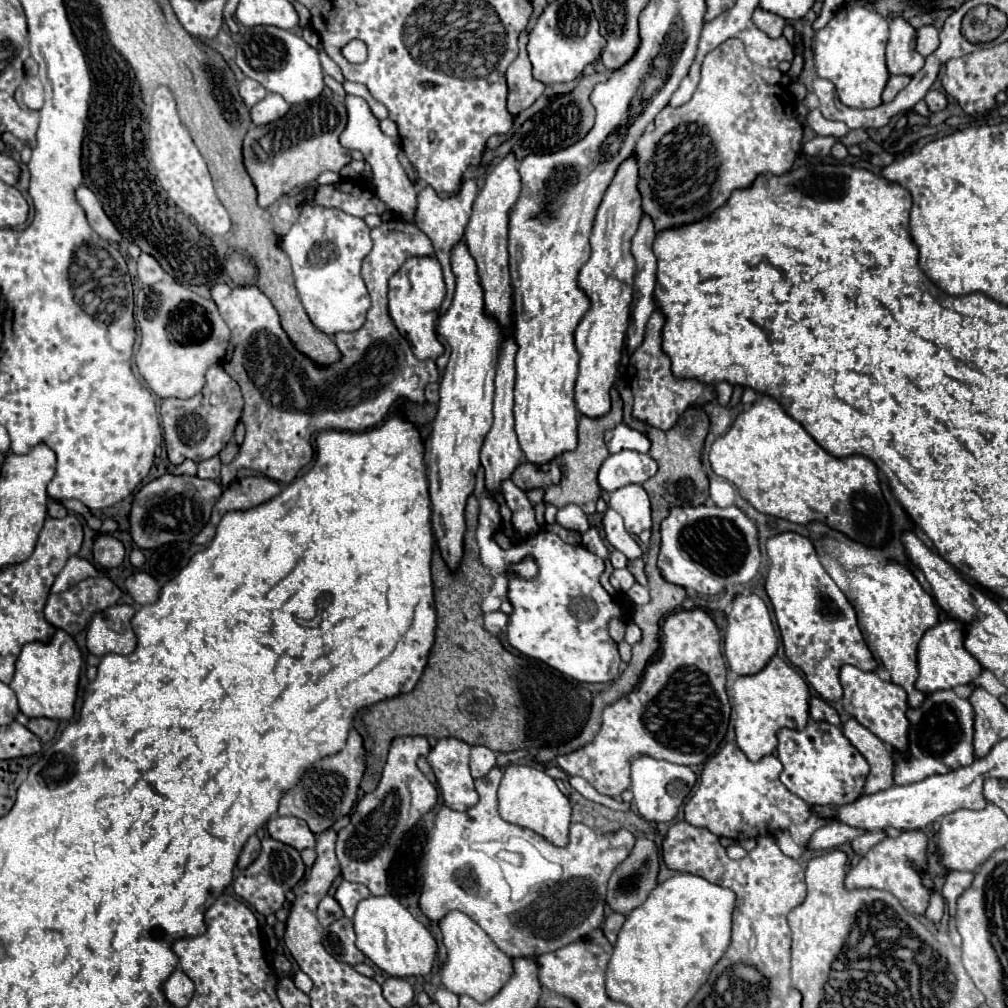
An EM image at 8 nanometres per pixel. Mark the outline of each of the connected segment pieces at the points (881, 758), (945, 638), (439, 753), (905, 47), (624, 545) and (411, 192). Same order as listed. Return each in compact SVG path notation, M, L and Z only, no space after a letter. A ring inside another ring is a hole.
M849 720L843 724L845 738L861 752L861 756L869 762L871 772L863 788L863 794L875 794L893 786L893 754L891 750L865 726L857 720Z
M947 618L939 622L937 626L929 628L925 636L919 642L917 650L917 664L919 664L919 678L917 678L917 688L925 694L933 694L937 690L953 690L959 684L969 684L975 682L983 670L983 666L965 650L965 624Z
M441 738L427 754L427 762L435 772L443 796L443 804L457 812L465 812L479 800L469 774L469 750L471 748L457 738Z
M893 18L887 40L887 70L891 76L913 76L923 68L925 58L915 50L917 30L903 18Z
M607 508L601 522L603 522L603 528L605 528L605 536L607 536L607 540L613 548L623 552L629 560L635 560L635 558L643 556L643 550L641 550L639 542L625 530L623 518L617 512L611 512L611 508Z
M347 96L347 114L349 114L349 122L347 122L347 128L341 134L341 144L345 148L357 148L359 152L363 152L365 162L371 164L375 196L381 202L385 202L385 206L389 210L393 210L397 216L401 216L405 222L415 222L417 192L415 192L413 182L407 178L403 166L397 160L397 154L401 150L399 138L383 136L383 132L379 130L379 120L371 114L371 110L369 110L369 106L367 106L367 102L363 98Z

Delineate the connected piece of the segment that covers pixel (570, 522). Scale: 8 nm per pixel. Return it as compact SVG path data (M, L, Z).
M569 504L557 512L557 524L561 524L563 528L567 528L571 532L579 532L579 534L587 532L587 528L589 528L587 514L575 504Z

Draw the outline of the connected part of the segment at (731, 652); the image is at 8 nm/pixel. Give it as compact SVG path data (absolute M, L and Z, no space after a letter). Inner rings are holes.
M739 594L733 600L733 610L727 616L727 622L729 626L725 630L725 658L731 672L735 672L737 676L753 676L761 672L777 652L777 636L765 602L755 594Z

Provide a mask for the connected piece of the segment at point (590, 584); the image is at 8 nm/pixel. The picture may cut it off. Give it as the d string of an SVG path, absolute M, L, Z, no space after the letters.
M485 490L479 494L479 504L477 544L481 562L493 574L503 572L509 564L519 562L525 556L533 556L539 566L535 580L527 582L515 576L509 578L509 602L515 608L507 625L509 644L521 654L537 658L579 682L615 680L621 656L617 642L609 636L609 622L613 618L625 620L629 610L621 598L611 598L611 594L601 586L599 576L605 570L603 560L587 548L565 544L557 534L545 530L509 550L501 550L493 540L493 532L501 526L499 504Z

